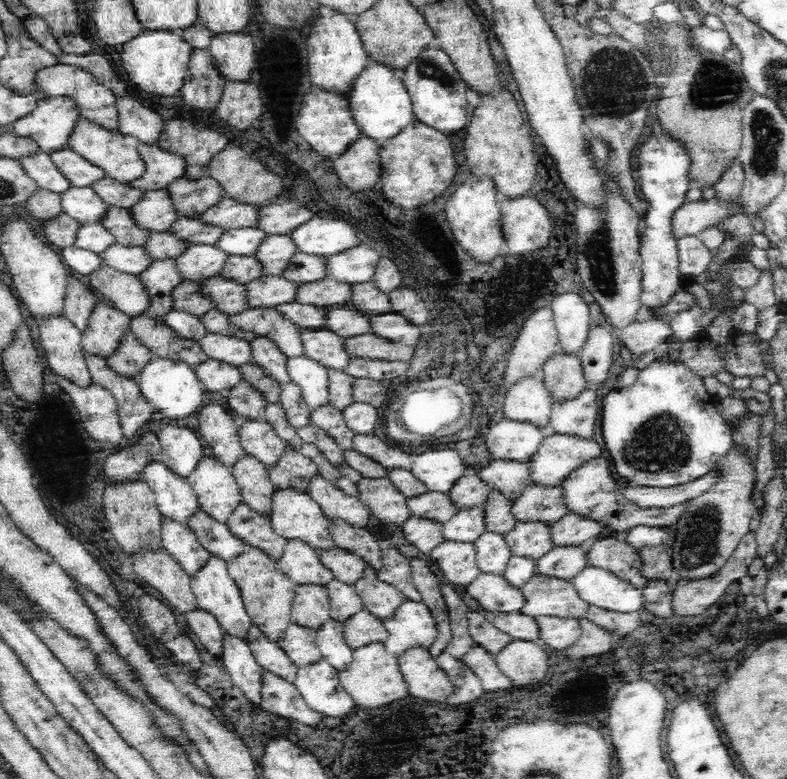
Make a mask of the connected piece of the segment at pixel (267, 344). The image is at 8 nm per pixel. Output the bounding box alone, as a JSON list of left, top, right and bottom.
[249,336,291,385]

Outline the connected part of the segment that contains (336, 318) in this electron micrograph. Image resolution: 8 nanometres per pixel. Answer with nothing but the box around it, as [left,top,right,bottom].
[324,304,371,339]

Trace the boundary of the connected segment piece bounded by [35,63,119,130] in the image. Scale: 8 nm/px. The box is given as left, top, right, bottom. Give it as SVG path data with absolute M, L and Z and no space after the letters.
M58 63L54 66L43 68L35 74L36 89L38 89L39 95L43 97L67 97L76 102L76 107L79 109L80 117L86 118L103 126L106 129L117 130L119 123L119 114L116 109L116 94L112 93L112 89L108 89L102 84L98 84L97 78L90 72L86 72L84 69L72 66L68 64Z

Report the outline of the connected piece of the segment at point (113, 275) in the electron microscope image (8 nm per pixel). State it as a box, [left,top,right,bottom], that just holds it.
[83,266,151,317]

